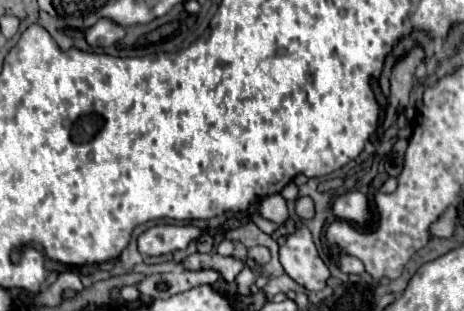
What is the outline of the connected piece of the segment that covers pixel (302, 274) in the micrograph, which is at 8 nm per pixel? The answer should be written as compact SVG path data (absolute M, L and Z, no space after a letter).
M300 226L280 246L280 262L286 274L306 290L322 290L326 286L328 266L318 256L312 234L306 226Z

